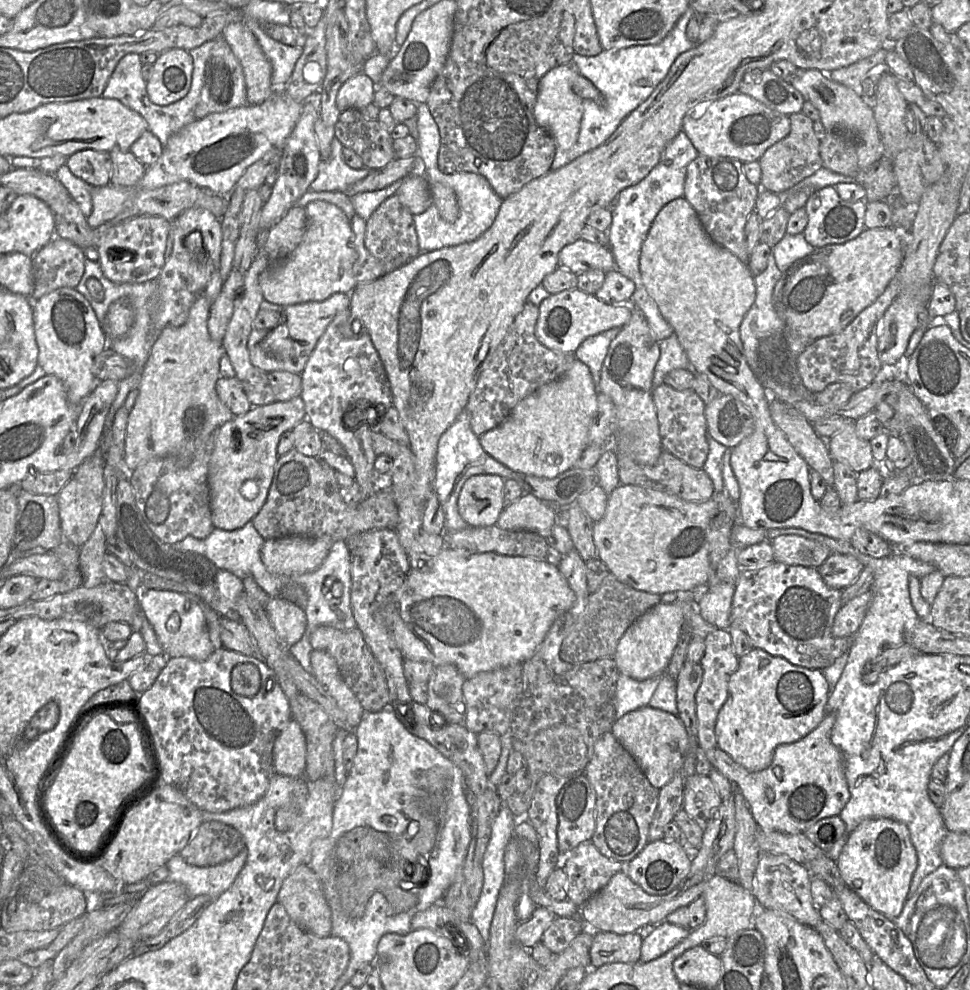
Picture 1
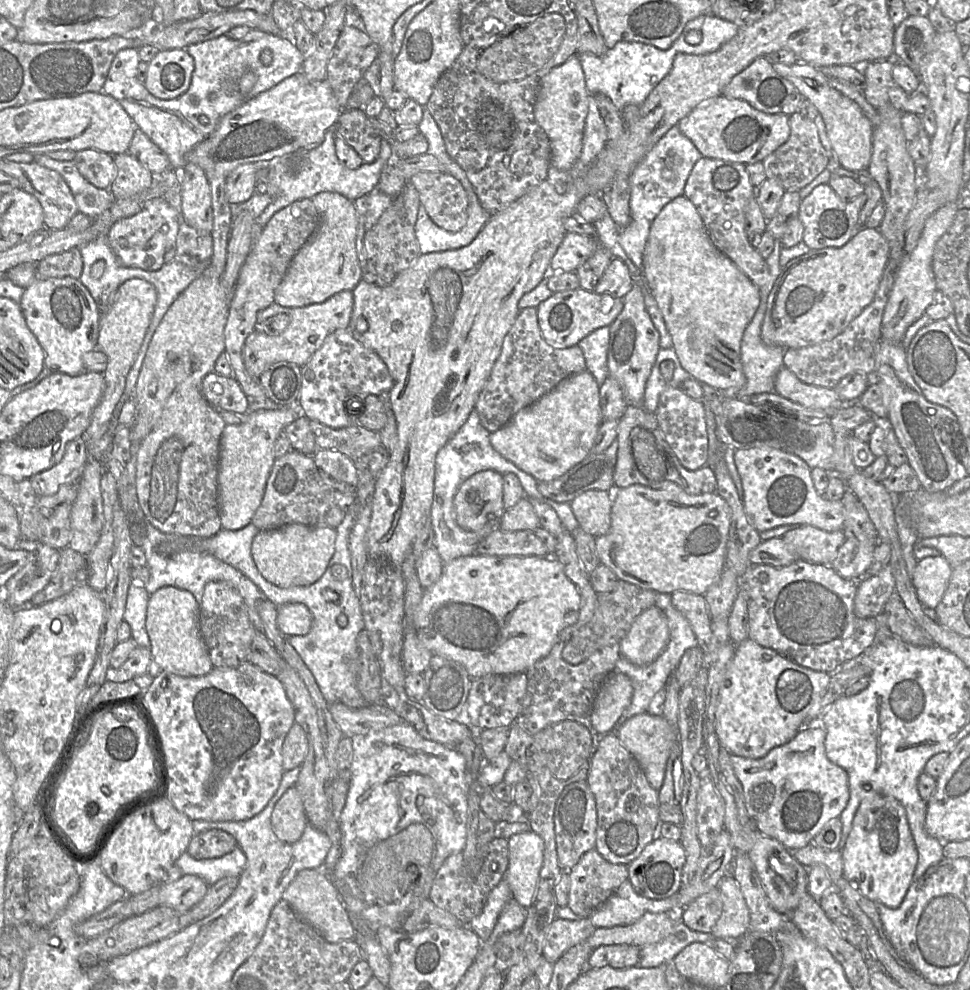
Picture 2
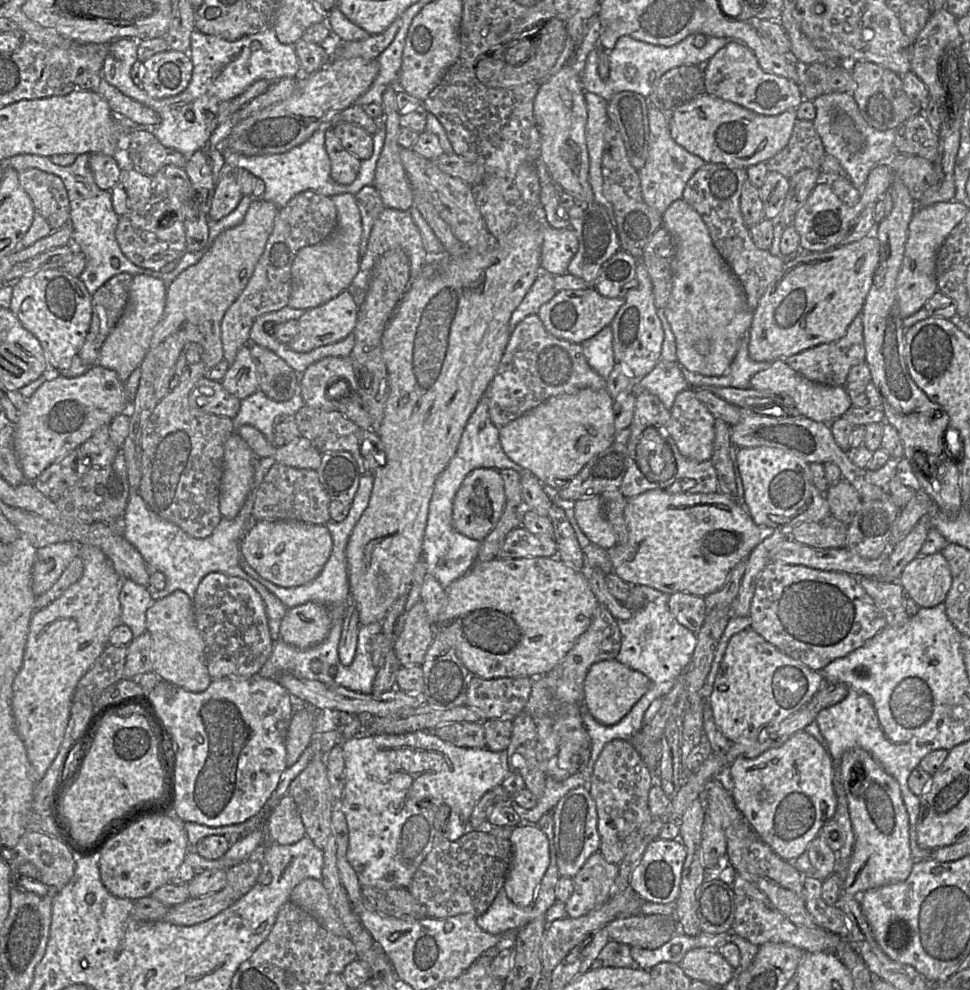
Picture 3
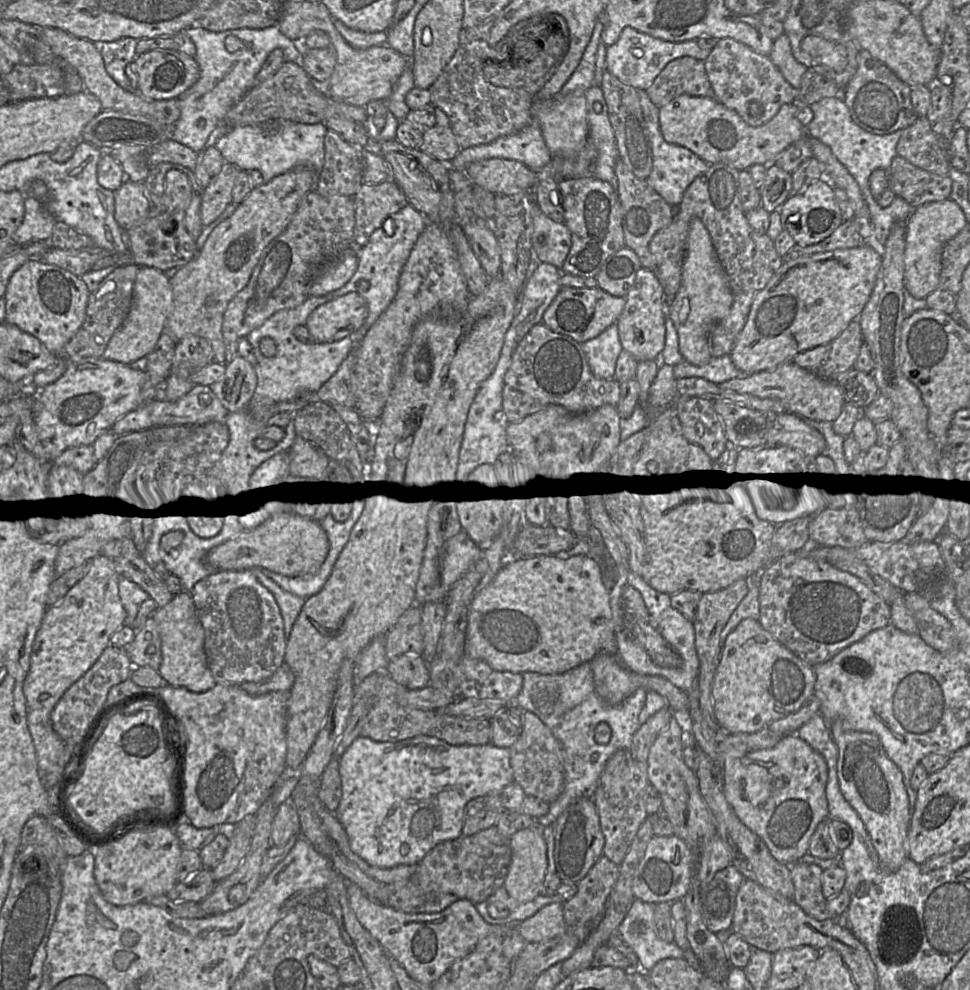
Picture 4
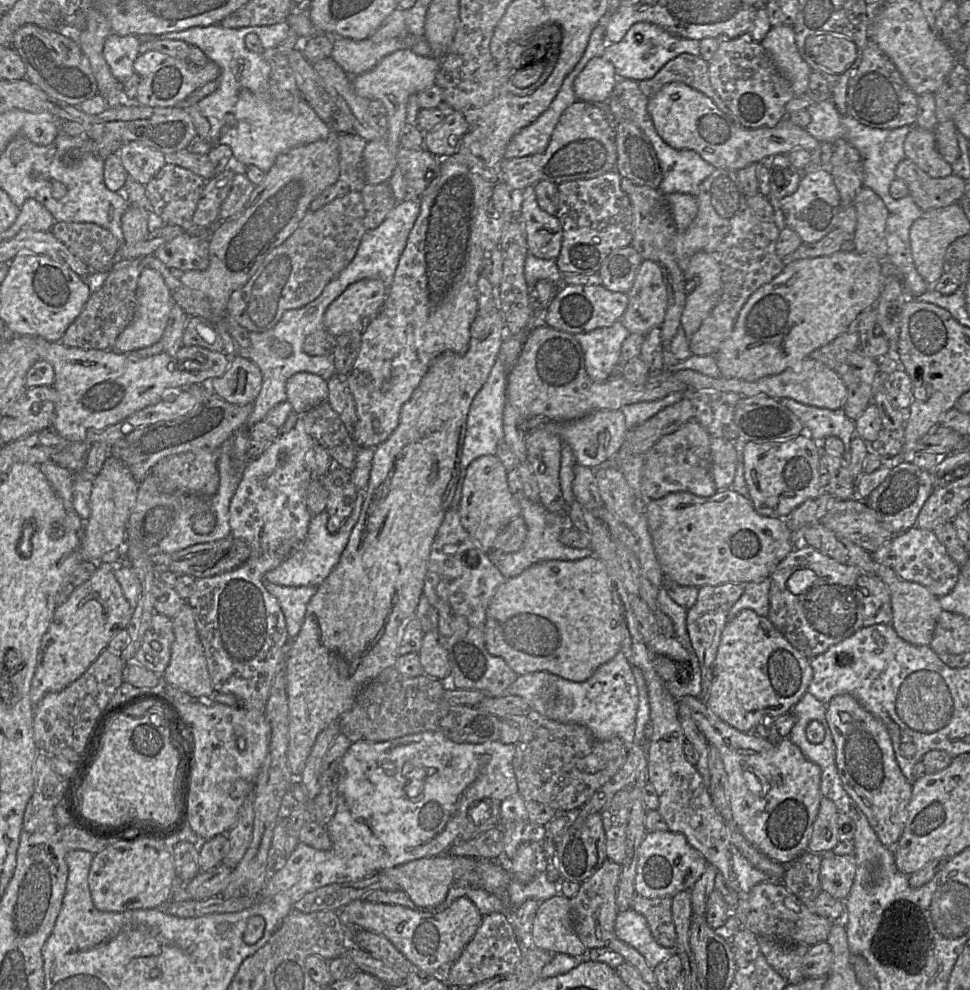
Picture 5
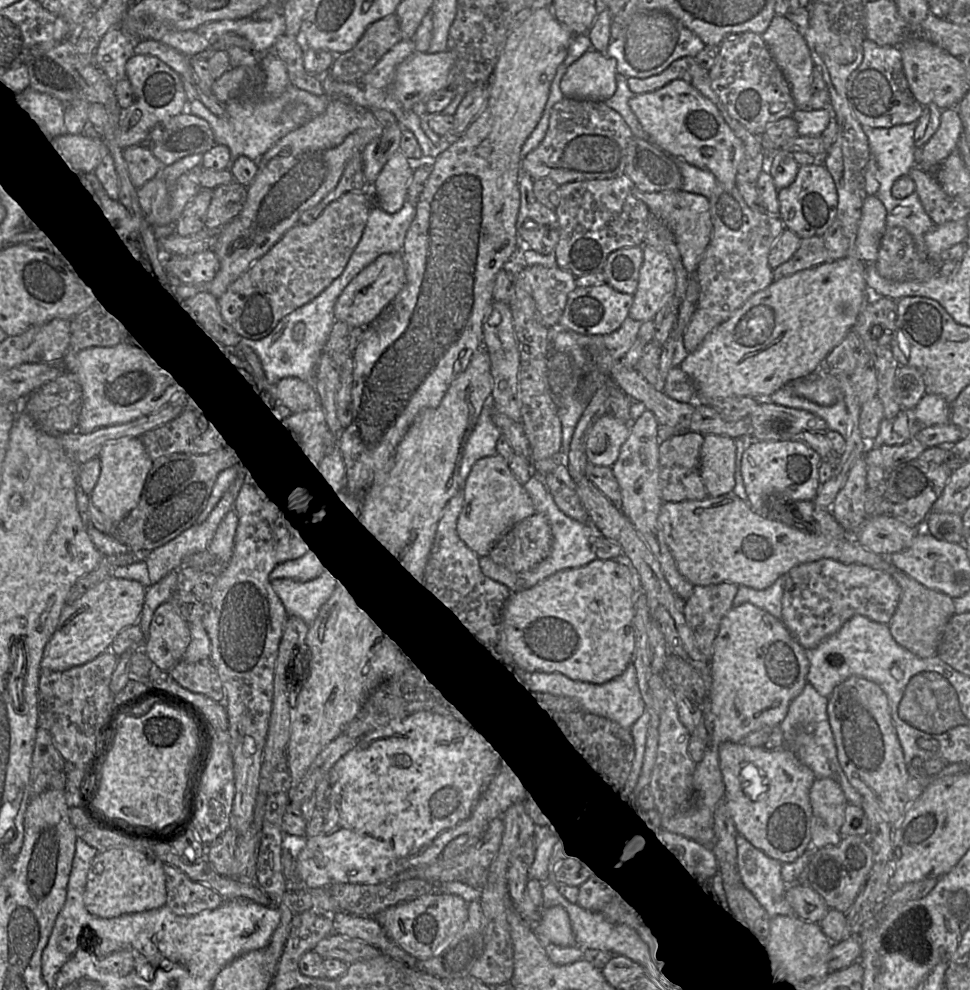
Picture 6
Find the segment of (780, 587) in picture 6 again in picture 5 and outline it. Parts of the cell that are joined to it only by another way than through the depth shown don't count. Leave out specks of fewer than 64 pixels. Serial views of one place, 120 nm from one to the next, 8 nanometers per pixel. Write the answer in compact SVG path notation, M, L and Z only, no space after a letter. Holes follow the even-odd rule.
M770 579L759 583L745 584L744 591L727 615L727 622L744 609L753 610L757 615L767 617L769 612Z

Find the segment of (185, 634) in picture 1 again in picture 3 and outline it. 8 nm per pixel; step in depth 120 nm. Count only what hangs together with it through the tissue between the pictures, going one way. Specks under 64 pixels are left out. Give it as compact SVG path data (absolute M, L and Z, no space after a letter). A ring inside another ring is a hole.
M182 590L155 599L146 611L146 629L151 635L151 661L153 672L161 680L190 692L203 692L210 685L205 660L205 645L196 626L193 603Z

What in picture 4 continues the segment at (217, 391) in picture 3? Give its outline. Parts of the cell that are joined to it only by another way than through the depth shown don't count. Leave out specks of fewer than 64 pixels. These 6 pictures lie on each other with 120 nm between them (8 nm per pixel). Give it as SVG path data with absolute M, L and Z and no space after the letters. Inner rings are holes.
M194 384L189 392L176 400L156 398L145 402L120 417L111 427L116 435L143 430L160 425L204 424L209 421L225 422L229 411L214 394L211 385Z

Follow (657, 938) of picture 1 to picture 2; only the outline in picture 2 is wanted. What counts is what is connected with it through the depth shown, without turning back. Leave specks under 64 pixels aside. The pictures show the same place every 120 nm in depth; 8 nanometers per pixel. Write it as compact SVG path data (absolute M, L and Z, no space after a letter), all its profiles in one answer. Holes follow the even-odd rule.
M682 919L674 921L672 932L662 941L640 948L639 967L655 968L671 964L674 958L687 946L693 943L712 942L715 938L711 933L691 930Z

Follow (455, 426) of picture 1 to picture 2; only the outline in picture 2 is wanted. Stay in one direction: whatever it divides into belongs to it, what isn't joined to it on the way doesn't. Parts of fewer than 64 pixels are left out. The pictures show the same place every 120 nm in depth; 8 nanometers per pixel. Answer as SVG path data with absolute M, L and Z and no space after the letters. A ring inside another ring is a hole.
M474 408L464 425L436 455L433 501L429 523L434 532L433 547L437 550L444 563L461 556L474 554L482 540L488 537L492 532L500 529L501 519L499 518L488 521L487 524L478 531L464 530L455 521L453 501L458 488L470 476L483 470L495 470L501 475L508 472L514 473L523 486L525 496L550 505L558 514L565 530L572 532L580 527L571 508L571 504L556 502L544 497L538 490L537 479L522 471L514 463L498 453L492 447L489 436L490 432L482 426L478 412Z

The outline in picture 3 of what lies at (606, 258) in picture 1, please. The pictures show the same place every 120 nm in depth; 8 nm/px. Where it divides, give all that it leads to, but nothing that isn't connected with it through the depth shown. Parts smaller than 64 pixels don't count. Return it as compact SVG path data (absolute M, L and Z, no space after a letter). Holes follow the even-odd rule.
M544 225L541 271L547 271L554 276L566 274L568 266L578 249L579 241L573 229L556 229Z

